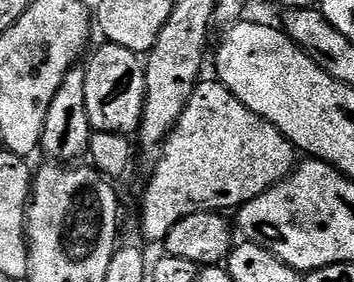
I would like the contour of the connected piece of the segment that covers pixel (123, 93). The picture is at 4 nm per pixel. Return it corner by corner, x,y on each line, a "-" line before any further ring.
103,42
102,48
84,67
84,98
88,101
88,121
94,131
133,136
142,120
146,96
146,69
139,52
129,51
115,43

